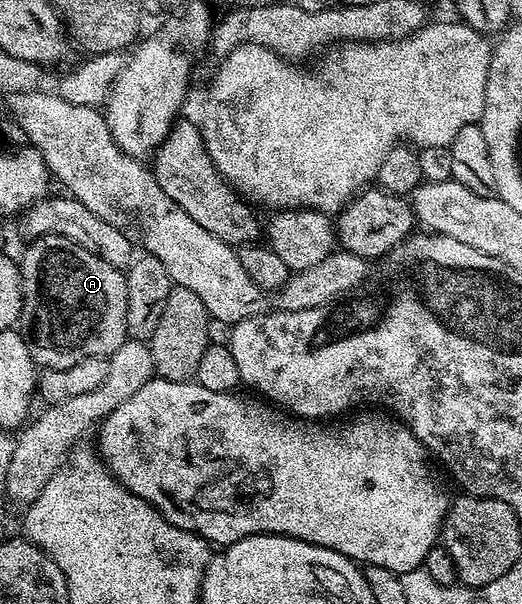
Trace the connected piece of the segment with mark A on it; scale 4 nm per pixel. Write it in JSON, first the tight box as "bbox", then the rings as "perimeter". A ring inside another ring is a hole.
{"bbox":[17,233,127,369],"perimeter":[[[55,233],[46,237],[37,237],[23,253],[23,261],[18,262],[21,275],[23,306],[17,329],[28,345],[29,355],[36,366],[43,369],[73,367],[81,359],[105,357],[110,359],[117,347],[125,344],[127,336],[127,279],[124,270],[117,265],[105,263],[97,255],[85,251],[77,243]]]}

